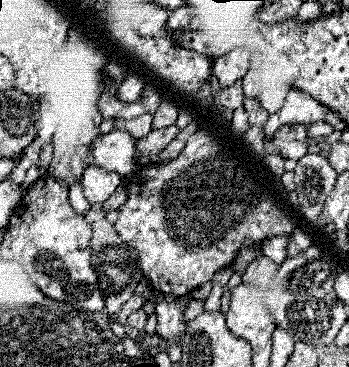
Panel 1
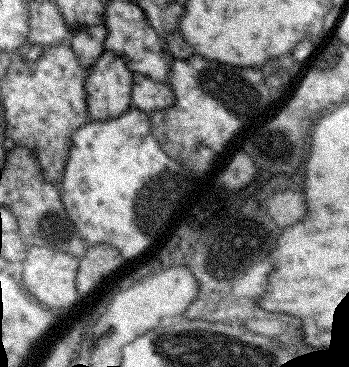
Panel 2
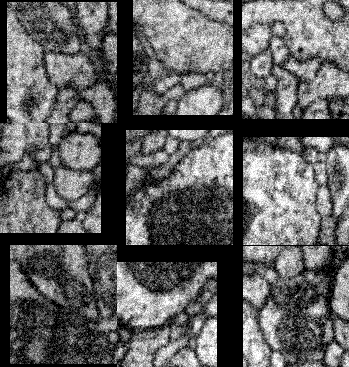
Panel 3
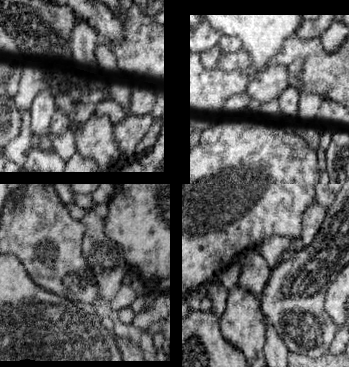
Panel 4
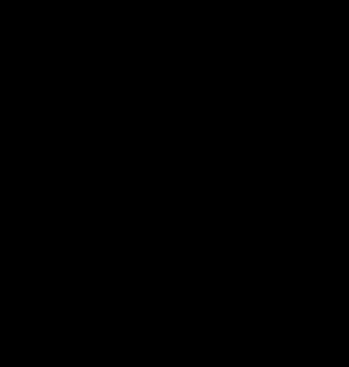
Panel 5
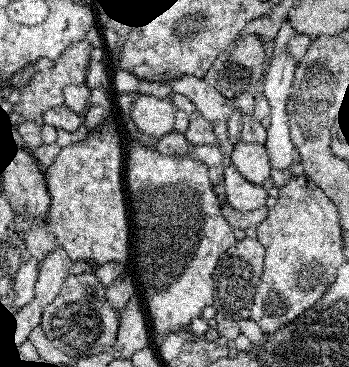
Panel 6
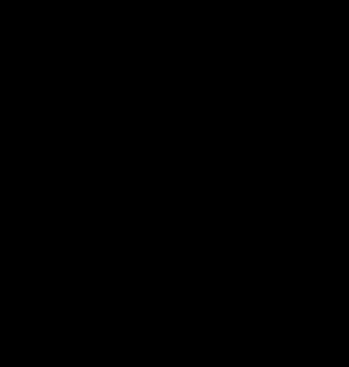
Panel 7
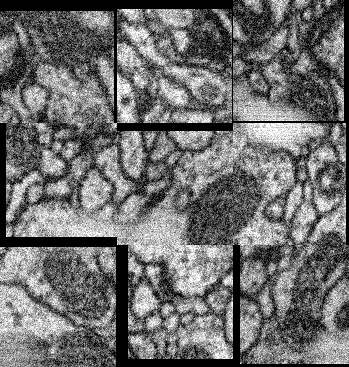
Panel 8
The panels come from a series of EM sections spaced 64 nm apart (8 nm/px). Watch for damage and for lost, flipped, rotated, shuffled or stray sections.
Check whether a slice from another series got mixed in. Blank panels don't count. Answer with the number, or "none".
2

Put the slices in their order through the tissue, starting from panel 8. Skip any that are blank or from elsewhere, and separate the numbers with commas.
8, 4, 1, 3, 6

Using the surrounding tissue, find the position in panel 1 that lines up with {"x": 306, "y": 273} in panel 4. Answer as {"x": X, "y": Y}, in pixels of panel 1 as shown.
{"x": 315, "y": 263}

